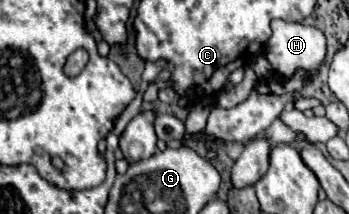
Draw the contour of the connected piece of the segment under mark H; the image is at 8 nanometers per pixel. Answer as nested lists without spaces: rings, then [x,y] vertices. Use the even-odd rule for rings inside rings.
[[[274,21],[272,23],[272,37],[266,43],[266,57],[272,63],[272,67],[286,77],[292,77],[296,69],[306,69],[308,81],[318,77],[320,67],[326,59],[326,37],[320,29],[300,25],[300,23],[286,23],[286,21]]]

